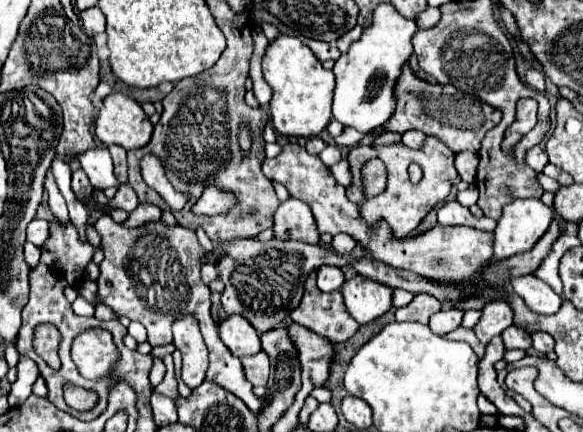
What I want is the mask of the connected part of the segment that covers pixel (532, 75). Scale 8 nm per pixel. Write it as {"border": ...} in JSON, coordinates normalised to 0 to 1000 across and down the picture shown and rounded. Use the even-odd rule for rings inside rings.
{"border":[[[906,162],[902,167],[902,190],[906,190],[906,199],[913,199],[916,208],[926,208],[926,213],[933,213],[933,176],[930,176],[930,167],[923,167],[923,162]]]}

